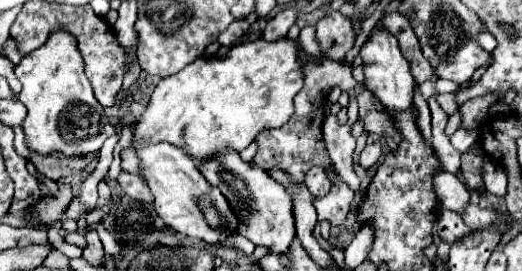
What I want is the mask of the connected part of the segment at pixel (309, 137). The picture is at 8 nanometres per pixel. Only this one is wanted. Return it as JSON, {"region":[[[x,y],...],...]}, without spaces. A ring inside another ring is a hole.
{"region":[[[301,50],[299,54],[299,62],[303,64],[303,80],[305,86],[301,88],[301,92],[295,98],[295,112],[289,118],[287,124],[283,124],[281,128],[271,128],[271,130],[263,130],[261,134],[257,134],[255,142],[259,146],[253,164],[263,168],[263,170],[271,170],[271,168],[281,168],[287,176],[291,184],[303,182],[303,176],[307,174],[309,168],[313,166],[321,166],[321,168],[331,168],[333,162],[325,150],[325,142],[323,142],[323,108],[325,108],[325,100],[327,94],[331,92],[331,88],[339,86],[343,92],[351,92],[353,88],[357,88],[355,78],[351,76],[351,64],[347,64],[345,60],[331,60],[327,56],[321,56],[319,60],[309,56],[305,50]]]}

